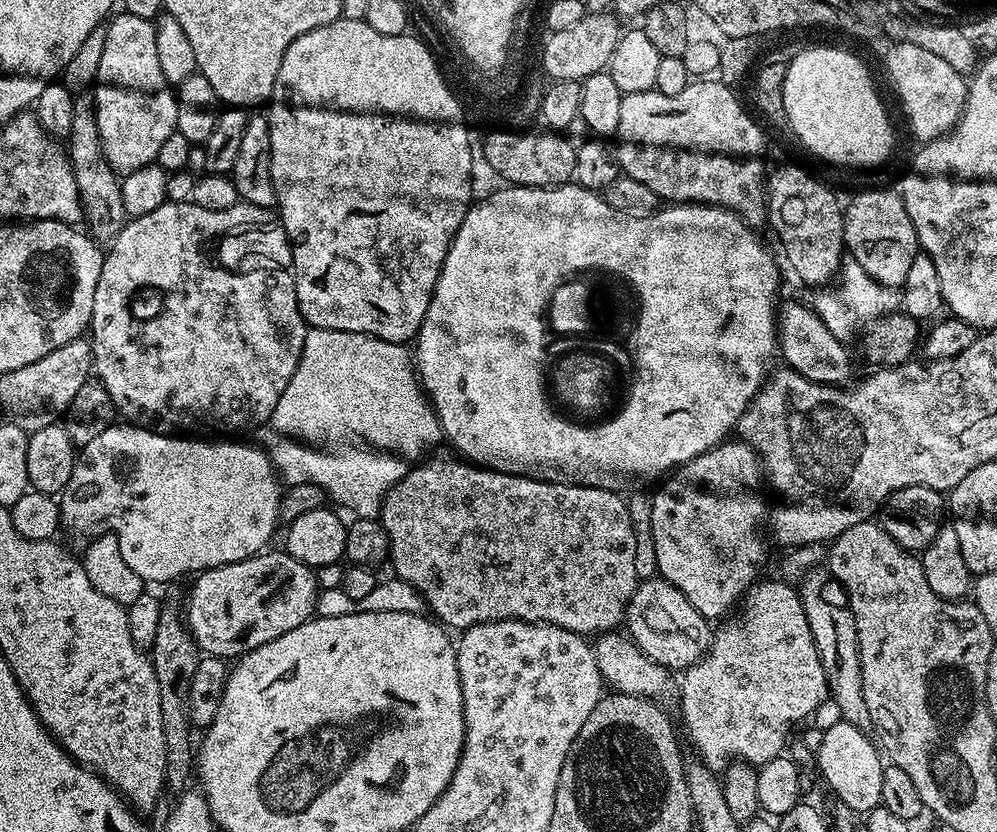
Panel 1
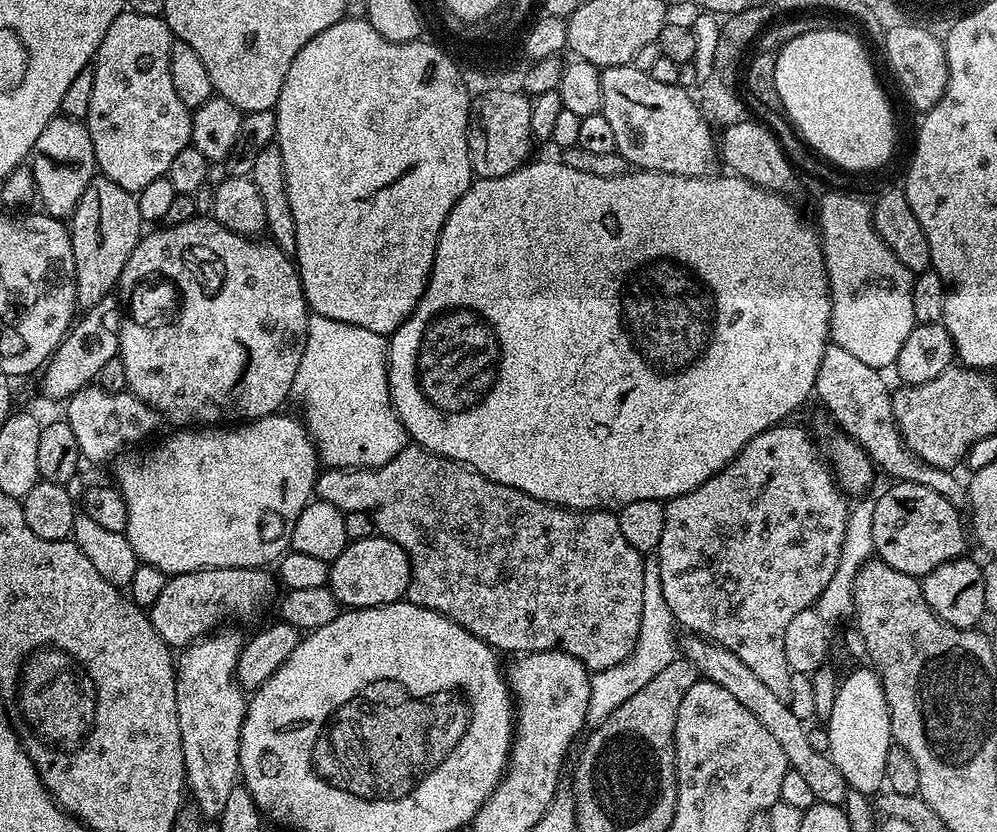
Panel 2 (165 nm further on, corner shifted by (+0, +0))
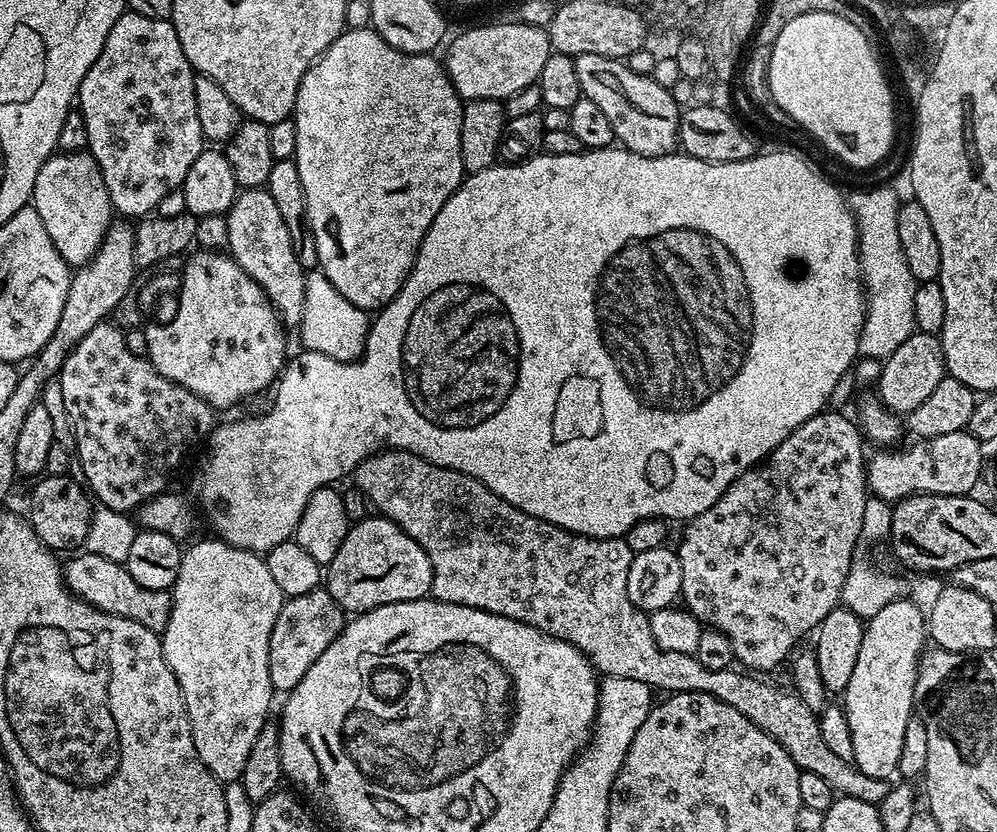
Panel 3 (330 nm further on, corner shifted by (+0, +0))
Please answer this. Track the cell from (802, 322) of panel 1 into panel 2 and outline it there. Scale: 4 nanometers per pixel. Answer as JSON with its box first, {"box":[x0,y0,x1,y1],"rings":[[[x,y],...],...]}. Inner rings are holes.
{"box":[814,343,968,508],"rings":[[[829,343],[828,349],[822,354],[822,362],[818,366],[818,378],[814,389],[820,395],[824,408],[841,432],[845,432],[851,440],[861,444],[865,454],[871,458],[873,465],[880,468],[893,481],[914,482],[922,486],[930,486],[942,498],[949,500],[956,508],[968,508],[968,490],[955,475],[955,471],[946,468],[935,468],[922,458],[915,456],[908,448],[900,427],[896,424],[892,409],[892,392],[879,371],[866,366],[861,359],[854,358],[849,351],[841,346]]]}

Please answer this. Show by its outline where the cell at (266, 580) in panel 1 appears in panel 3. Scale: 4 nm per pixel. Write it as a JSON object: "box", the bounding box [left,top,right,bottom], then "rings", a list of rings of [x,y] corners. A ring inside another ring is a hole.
{"box":[63,550,172,634],"rings":[[[87,550],[81,551],[69,564],[63,565],[64,583],[71,592],[94,605],[98,610],[109,612],[122,618],[130,618],[134,622],[142,622],[146,630],[163,634],[170,622],[172,594],[168,590],[150,590],[146,586],[138,586],[134,578],[130,578],[127,567],[119,560],[104,558]]]}

